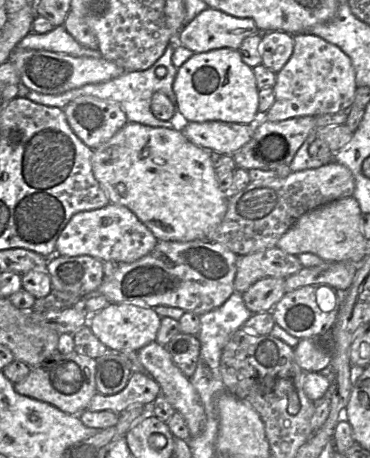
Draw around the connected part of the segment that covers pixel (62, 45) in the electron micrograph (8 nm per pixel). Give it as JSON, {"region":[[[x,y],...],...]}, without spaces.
{"region":[[[56,26],[52,31],[45,34],[30,32],[18,43],[16,48],[45,50],[76,57],[102,57],[99,49],[89,49],[79,44],[64,26]]]}

